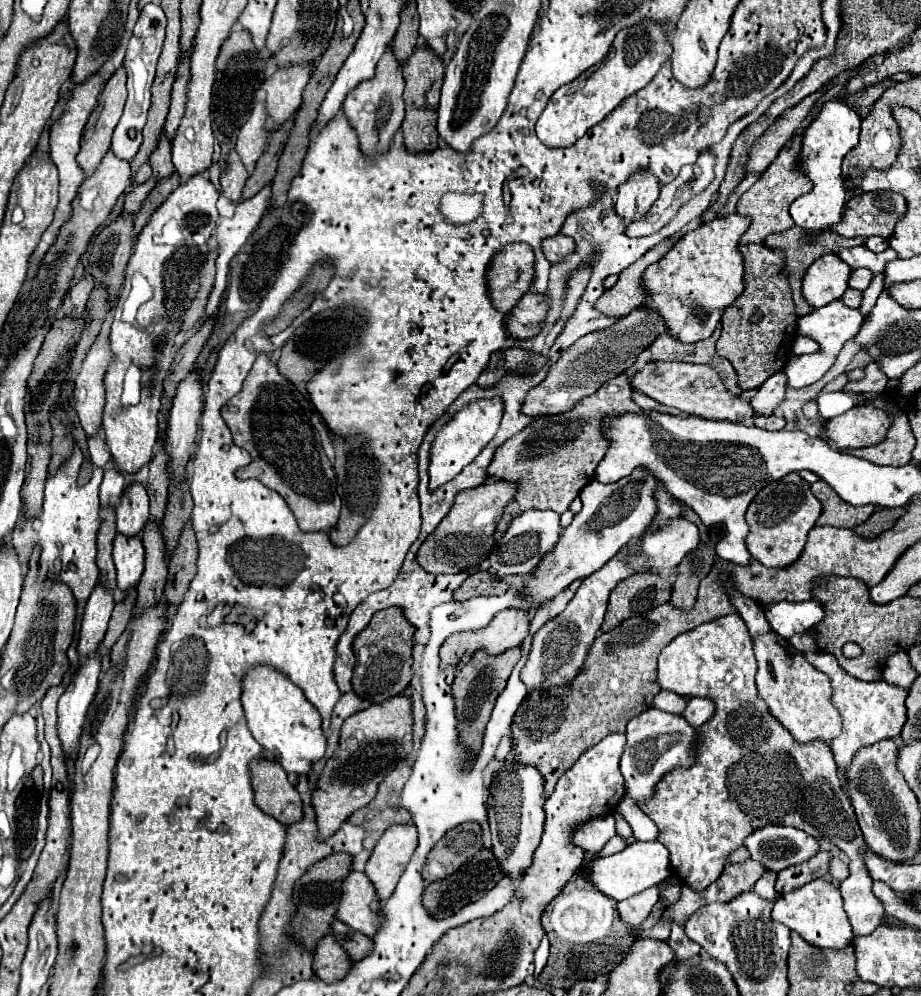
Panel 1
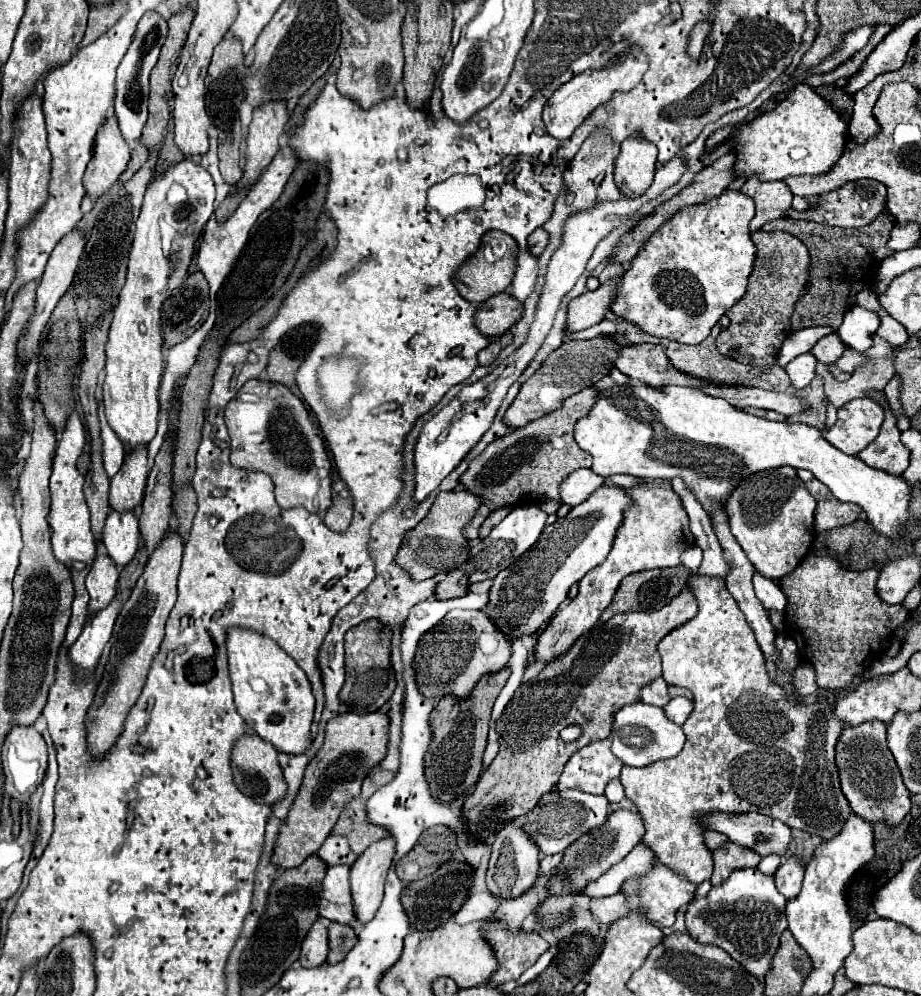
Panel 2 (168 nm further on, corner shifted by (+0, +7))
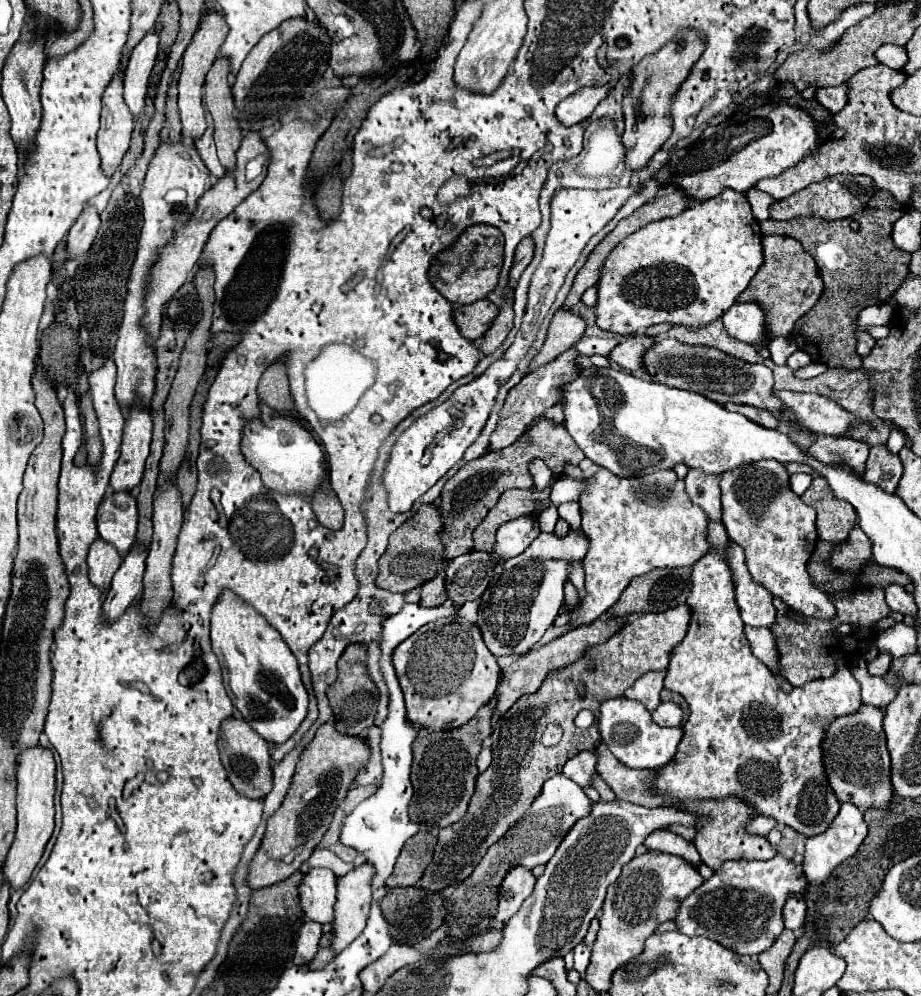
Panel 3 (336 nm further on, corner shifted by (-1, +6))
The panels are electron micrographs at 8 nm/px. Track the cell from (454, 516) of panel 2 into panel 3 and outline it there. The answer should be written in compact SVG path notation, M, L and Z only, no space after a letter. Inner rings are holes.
M432 503L422 505L404 525L400 525L392 535L386 553L380 561L378 587L390 589L394 593L406 593L410 589L422 587L426 581L434 579L440 571L446 571L448 561L444 559L444 539L442 539L442 515Z

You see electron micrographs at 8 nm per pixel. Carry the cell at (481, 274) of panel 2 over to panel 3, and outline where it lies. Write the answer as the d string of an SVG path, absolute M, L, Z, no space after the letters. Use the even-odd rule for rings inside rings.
M472 225L468 227L458 241L438 255L430 267L430 279L434 287L452 303L468 305L478 299L484 299L498 285L500 269L504 259L504 237L496 227L490 225Z

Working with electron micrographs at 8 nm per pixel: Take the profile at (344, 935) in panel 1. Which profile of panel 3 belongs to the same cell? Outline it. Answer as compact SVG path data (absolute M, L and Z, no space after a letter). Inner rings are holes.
M326 931L324 935L322 935L322 941L320 941L320 949L318 949L318 953L316 953L316 957L310 961L310 969L322 969L322 967L326 967L326 963L330 963L334 957L336 957L336 953L332 951L332 937L334 937L334 933L332 931Z

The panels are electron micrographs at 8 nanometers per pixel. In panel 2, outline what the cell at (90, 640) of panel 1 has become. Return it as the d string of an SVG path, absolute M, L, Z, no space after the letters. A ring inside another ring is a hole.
M99 552L95 556L95 562L87 574L87 590L89 590L89 614L99 612L101 608L105 608L113 596L115 596L115 586L117 586L117 578L119 578L119 570L113 564L113 560Z

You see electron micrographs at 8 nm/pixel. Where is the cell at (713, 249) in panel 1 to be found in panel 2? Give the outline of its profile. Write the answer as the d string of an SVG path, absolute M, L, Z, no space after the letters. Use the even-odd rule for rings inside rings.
M727 188L721 196L709 202L681 208L641 246L635 260L631 260L617 286L617 296L611 304L611 312L639 326L643 332L659 338L677 340L681 344L703 342L719 318L729 310L729 306L737 302L747 290L747 278L757 254L749 232L749 222L753 216L753 198L733 188Z

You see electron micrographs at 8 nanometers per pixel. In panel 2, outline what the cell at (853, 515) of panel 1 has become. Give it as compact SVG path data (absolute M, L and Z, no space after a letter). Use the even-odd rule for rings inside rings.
M813 478L805 482L805 486L811 492L811 496L817 500L817 508L815 508L815 530L817 532L827 532L839 526L847 526L859 518L861 508L857 508L855 504L839 502L829 492L829 488L825 488L825 484L821 484L819 480Z

